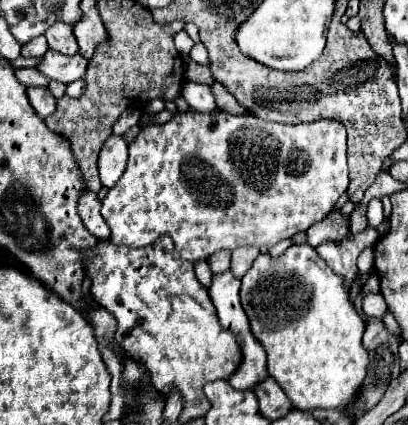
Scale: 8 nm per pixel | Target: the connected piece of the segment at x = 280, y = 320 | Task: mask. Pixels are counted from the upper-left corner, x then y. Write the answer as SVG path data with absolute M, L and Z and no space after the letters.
M306 243L292 245L278 257L260 253L248 273L242 277L240 301L250 319L254 337L268 353L270 377L274 377L276 383L282 385L284 393L290 397L296 409L346 409L348 405L356 403L368 367L368 353L362 345L366 321L350 301L350 291L344 283L344 277L334 273L324 263L324 259L320 259L314 247Z

